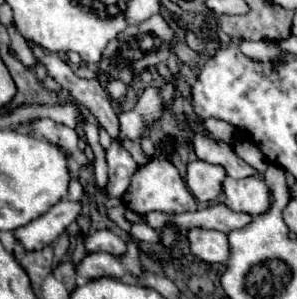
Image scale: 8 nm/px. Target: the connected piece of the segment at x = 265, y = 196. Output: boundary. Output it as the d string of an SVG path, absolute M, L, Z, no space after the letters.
M261 177L223 181L225 205L237 213L249 213L253 217L263 215L269 209L269 187Z

